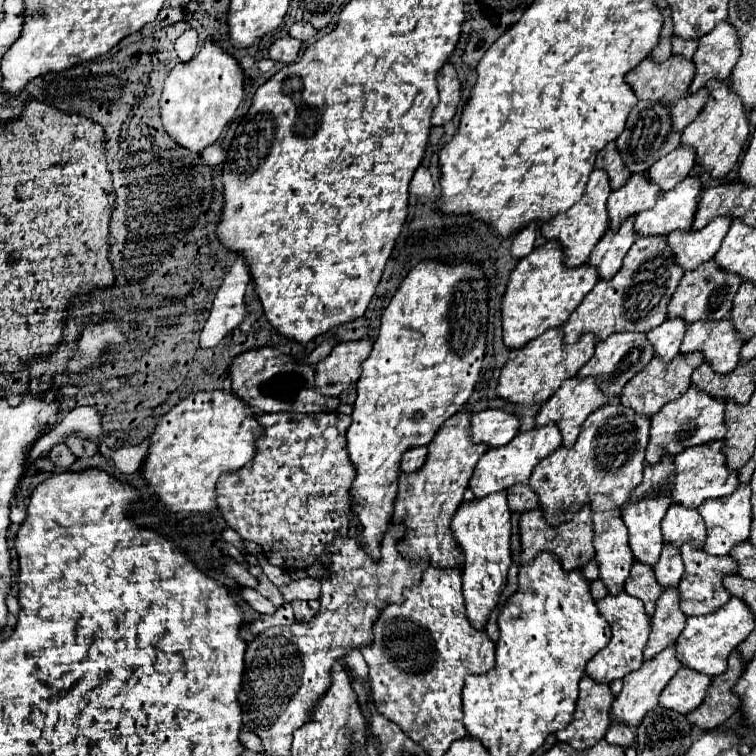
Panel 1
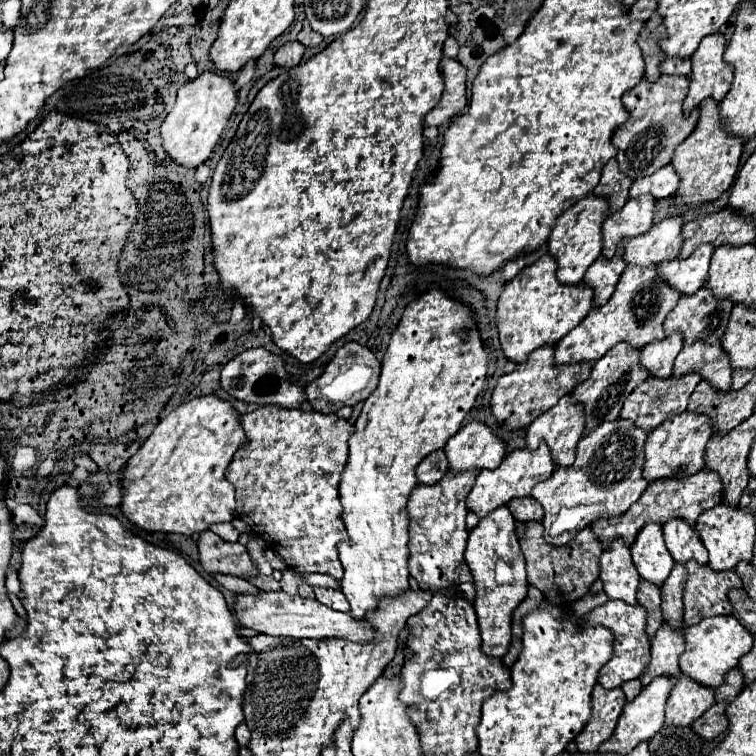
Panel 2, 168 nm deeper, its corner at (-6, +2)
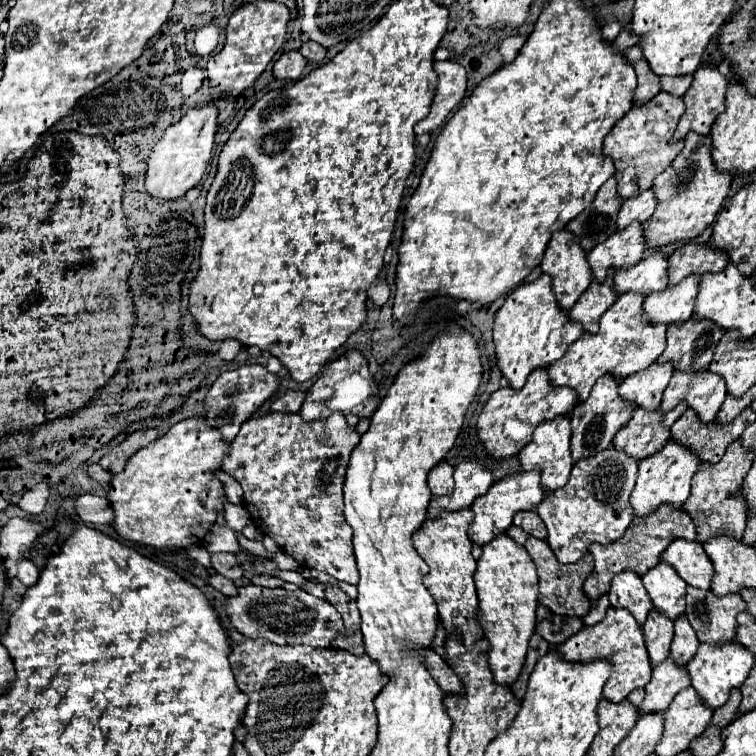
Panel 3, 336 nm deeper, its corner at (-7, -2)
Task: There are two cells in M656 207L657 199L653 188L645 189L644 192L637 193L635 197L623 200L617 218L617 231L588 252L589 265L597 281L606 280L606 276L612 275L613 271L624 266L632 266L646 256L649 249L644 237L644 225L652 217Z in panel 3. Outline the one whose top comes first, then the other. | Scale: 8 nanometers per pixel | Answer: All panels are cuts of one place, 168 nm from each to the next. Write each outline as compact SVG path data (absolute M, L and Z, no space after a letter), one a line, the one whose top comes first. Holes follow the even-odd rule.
M653 188L637 193L635 197L623 200L617 218L617 230L625 229L632 221L649 221L657 207L656 194Z
M632 221L625 229L617 230L588 252L593 277L597 281L604 281L613 271L636 264L648 251L643 223Z

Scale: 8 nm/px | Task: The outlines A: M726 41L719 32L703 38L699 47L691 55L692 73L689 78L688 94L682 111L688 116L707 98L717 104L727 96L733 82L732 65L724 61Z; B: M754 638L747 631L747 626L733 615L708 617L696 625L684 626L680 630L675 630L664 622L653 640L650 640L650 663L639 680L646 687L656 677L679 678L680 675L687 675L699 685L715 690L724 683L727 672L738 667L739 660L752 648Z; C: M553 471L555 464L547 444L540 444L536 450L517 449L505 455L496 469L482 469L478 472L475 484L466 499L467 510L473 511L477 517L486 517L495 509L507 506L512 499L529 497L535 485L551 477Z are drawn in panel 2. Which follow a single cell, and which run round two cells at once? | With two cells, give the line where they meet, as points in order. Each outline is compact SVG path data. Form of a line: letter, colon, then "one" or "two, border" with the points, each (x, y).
A: one
B: two, border (686, 627), (683, 635), (684, 648), (678, 659), (678, 666), (682, 674)
C: one

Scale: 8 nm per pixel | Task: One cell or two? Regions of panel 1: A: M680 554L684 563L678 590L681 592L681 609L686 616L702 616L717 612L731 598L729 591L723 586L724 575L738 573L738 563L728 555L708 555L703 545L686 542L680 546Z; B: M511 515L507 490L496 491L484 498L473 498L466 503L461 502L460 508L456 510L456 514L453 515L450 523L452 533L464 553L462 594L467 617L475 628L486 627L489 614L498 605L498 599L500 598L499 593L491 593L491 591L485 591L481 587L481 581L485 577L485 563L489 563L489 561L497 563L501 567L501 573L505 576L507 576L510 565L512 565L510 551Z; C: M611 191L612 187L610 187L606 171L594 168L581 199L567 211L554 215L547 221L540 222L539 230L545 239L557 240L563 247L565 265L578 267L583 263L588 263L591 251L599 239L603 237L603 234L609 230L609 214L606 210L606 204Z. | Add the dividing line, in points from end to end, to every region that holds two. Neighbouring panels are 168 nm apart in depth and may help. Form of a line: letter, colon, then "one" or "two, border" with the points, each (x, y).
A: one
B: one
C: one

